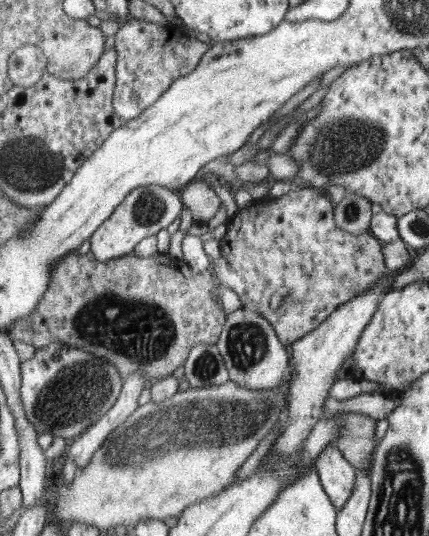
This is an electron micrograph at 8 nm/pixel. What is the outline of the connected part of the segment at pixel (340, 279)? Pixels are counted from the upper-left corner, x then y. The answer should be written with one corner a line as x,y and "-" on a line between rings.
301,188
279,198
253,200
253,204
227,219
227,233
221,239
221,257
212,261
211,270
221,287
231,289
246,310
265,313
279,330
279,339
291,347
303,336
317,329
339,306
370,291
389,272
380,243
370,233
352,235
339,228
333,219
333,202
319,195
317,189

